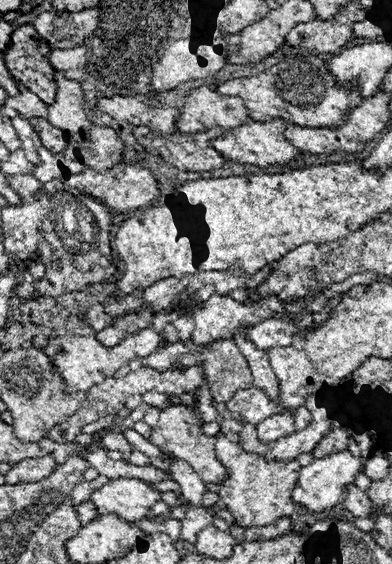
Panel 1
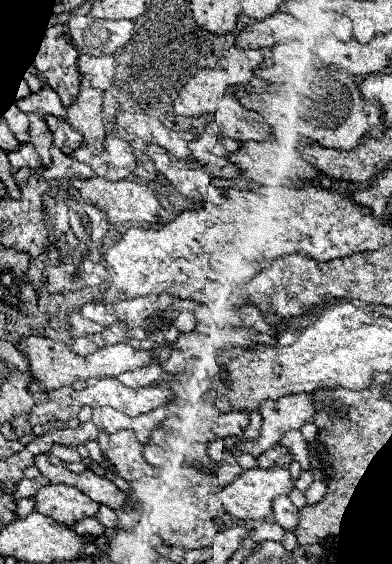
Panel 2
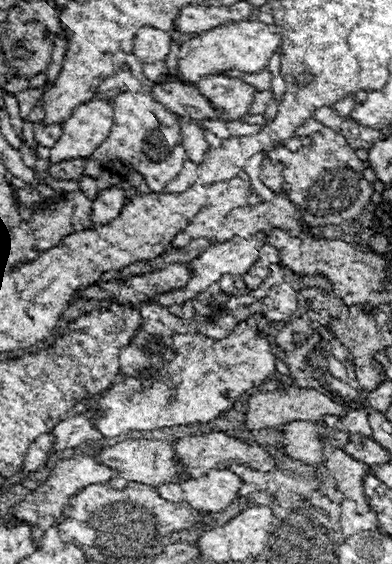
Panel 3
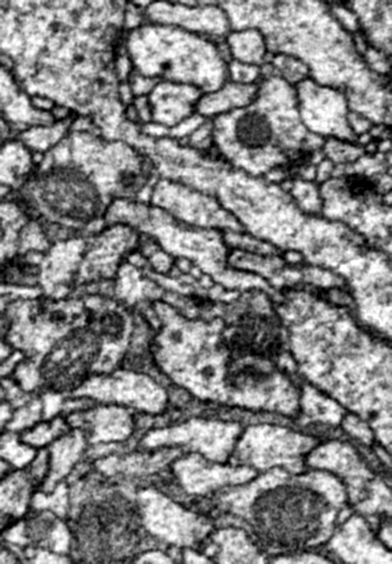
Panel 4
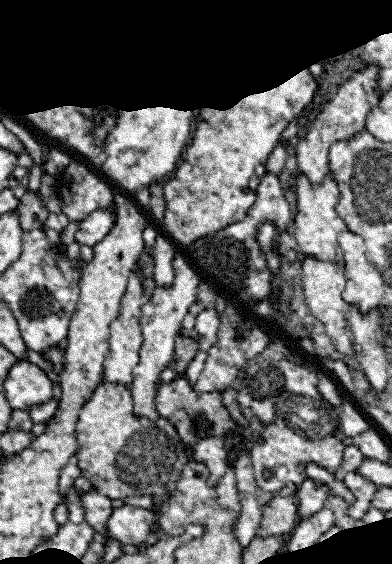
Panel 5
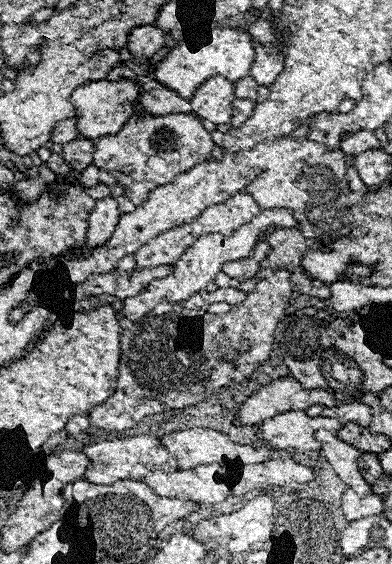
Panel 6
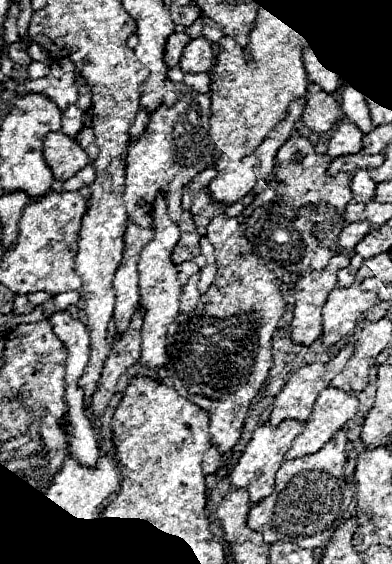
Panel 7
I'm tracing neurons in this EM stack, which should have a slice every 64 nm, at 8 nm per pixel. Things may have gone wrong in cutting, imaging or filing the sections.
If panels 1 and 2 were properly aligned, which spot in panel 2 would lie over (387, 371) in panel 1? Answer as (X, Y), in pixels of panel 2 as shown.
(348, 399)

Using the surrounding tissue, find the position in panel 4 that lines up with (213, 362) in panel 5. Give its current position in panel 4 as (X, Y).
(147, 283)

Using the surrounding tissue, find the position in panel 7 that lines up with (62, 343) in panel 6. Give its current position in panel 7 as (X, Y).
(136, 432)

